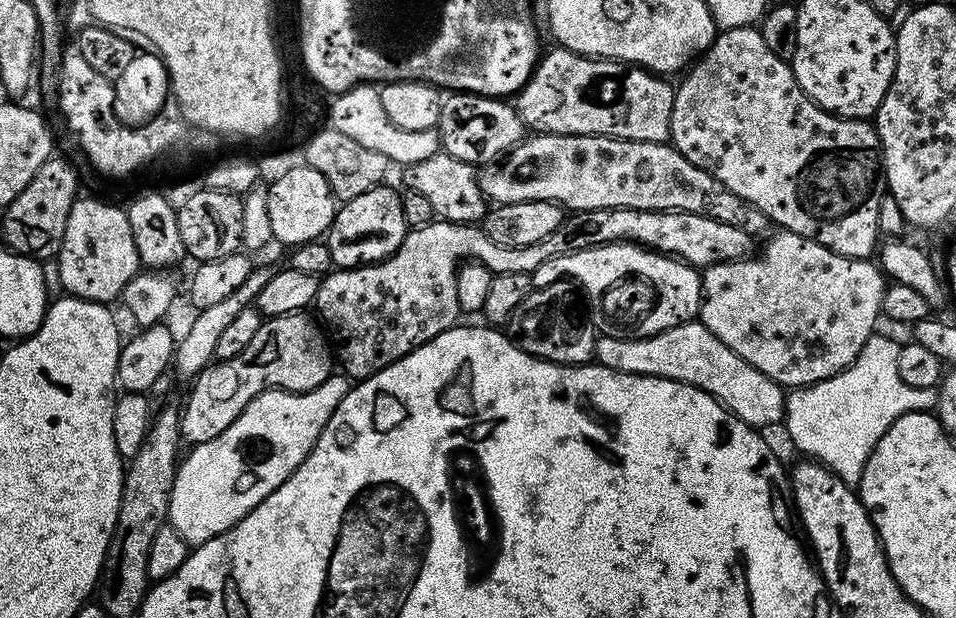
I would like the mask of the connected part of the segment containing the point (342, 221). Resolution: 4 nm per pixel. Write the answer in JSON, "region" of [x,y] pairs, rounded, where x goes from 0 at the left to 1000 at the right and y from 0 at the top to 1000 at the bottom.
{"region":[[[399,294],[392,304],[383,307],[383,314],[374,314],[374,320],[366,320],[353,335],[351,350],[341,377],[345,417],[351,434],[373,434],[380,427],[394,427],[408,411],[412,411],[421,385],[429,374],[421,346],[419,312],[405,304],[404,299],[405,296]]]}

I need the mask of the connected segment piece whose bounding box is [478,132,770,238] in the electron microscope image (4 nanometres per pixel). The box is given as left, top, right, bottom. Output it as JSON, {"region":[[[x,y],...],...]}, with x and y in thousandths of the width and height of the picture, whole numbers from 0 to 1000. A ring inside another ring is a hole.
{"region":[[[578,214],[556,217],[544,228],[518,269],[501,273],[502,306],[516,332],[533,327],[579,327],[598,343],[616,343],[631,337],[658,337],[659,340],[684,340],[685,343],[721,343],[772,366],[788,385],[795,385],[804,374],[805,358],[793,333],[764,314],[738,275],[726,269],[702,231],[647,227],[641,220],[585,220]]]}

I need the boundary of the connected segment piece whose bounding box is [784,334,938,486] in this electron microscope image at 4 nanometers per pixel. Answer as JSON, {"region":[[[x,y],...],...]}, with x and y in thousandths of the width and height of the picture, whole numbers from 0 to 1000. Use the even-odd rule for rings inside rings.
{"region":[[[914,540],[908,549],[906,560],[902,560],[897,579],[888,595],[883,595],[876,608],[869,608],[855,621],[825,633],[820,655],[824,706],[828,710],[829,722],[841,731],[837,735],[867,757],[873,770],[881,773],[889,786],[899,785],[902,761],[914,722],[940,673],[946,673],[949,667],[975,667],[981,654],[979,628],[948,625],[948,618],[944,618],[944,605],[939,605],[939,573],[942,558],[936,557],[929,544],[921,542]]]}

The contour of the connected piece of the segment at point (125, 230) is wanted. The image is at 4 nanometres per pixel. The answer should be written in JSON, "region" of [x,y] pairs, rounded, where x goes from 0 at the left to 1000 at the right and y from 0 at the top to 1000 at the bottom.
{"region":[[[88,320],[75,328],[61,419],[65,463],[70,477],[112,494],[129,481],[130,466],[149,434],[133,341],[121,330],[108,330],[105,324]]]}

